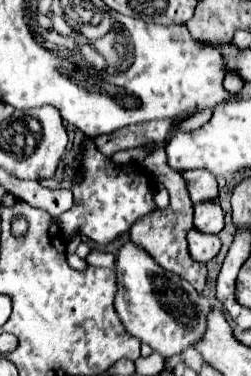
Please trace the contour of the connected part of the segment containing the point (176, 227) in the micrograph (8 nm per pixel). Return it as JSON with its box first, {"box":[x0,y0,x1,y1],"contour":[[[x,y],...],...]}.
{"box":[128,148,207,293],"contour":[[[164,148],[150,152],[144,158],[142,168],[150,174],[150,178],[154,178],[166,186],[166,190],[170,192],[170,204],[166,210],[154,210],[154,214],[146,214],[146,218],[140,218],[138,222],[134,222],[128,236],[132,242],[142,246],[164,270],[182,276],[200,293],[204,290],[207,282],[207,268],[204,263],[193,260],[192,256],[188,254],[186,232],[192,228],[192,202],[190,202],[188,190],[184,186],[184,178],[166,164]]]}

